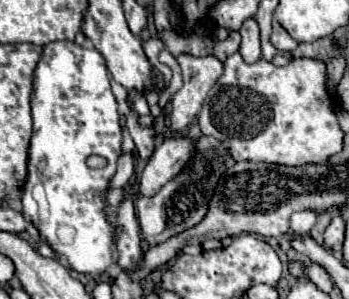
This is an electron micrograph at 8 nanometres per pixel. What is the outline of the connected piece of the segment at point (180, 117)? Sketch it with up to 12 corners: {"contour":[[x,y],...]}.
{"contour":[[180,53],[184,85],[172,99],[170,123],[180,131],[200,113],[224,73],[214,55]]}

